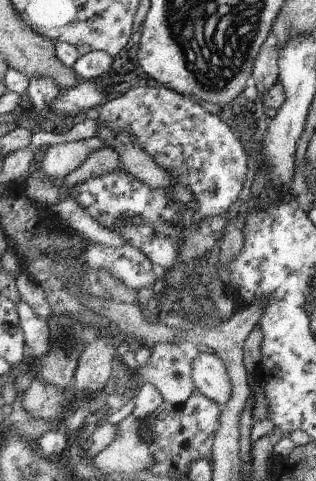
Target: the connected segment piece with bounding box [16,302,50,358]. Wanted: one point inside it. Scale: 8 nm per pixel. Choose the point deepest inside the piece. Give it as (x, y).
(35, 329)

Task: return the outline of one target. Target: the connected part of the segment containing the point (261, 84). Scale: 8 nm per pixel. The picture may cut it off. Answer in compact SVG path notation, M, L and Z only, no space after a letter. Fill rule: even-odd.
M273 36L266 44L263 44L260 56L255 62L255 74L253 76L258 96L265 97L270 89L278 82L279 78L279 57L280 47Z

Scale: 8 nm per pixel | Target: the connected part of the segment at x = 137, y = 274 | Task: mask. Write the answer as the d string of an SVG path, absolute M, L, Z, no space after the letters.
M91 244L81 258L88 268L106 269L134 290L143 286L158 289L160 281L151 260L130 244L116 248Z

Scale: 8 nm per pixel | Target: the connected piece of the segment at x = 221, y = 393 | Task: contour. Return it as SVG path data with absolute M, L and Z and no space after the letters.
M200 353L193 362L192 370L195 390L224 408L232 392L225 362L216 354Z

